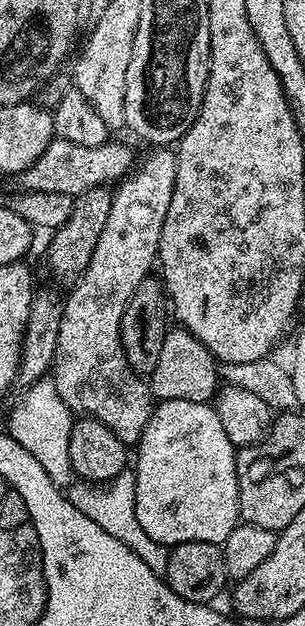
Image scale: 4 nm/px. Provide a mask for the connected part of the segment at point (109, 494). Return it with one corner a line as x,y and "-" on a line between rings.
126,471
120,473
114,481
102,485
74,483
68,486
67,496
73,506
79,511
83,511
83,515
87,515
87,519
99,523
99,527
103,527
103,531
107,531
107,535
115,535
115,539
119,539
119,543
123,543
128,549
138,553
143,559
143,563
147,563
147,567
151,567
151,571
163,575
167,571
169,549
155,543
155,539
151,539
147,535
147,531
143,531
143,527
139,527
139,519
135,519
136,482
136,472

